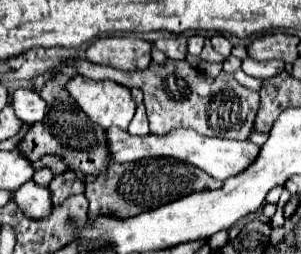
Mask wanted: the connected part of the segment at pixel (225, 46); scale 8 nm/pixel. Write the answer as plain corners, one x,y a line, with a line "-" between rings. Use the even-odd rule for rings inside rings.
214,33
214,35
210,37
210,41
212,41
212,47
214,47
214,51
216,51
216,53
220,53
220,55
224,55
224,57
228,57
228,55
230,55
232,43
230,43
224,35

